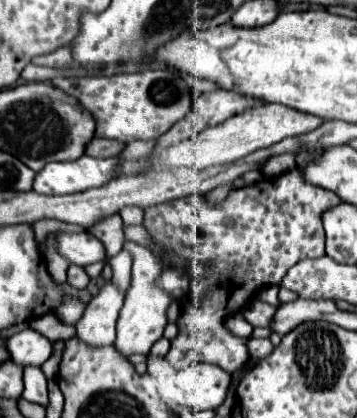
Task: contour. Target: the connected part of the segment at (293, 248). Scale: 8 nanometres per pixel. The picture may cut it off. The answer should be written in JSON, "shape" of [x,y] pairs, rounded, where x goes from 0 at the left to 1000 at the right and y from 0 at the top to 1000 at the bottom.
{"shape":[[[818,404],[796,419],[779,419],[768,433],[734,428],[711,443],[661,452],[650,471],[605,495],[571,486],[566,467],[532,467],[515,476],[487,476],[482,486],[459,486],[459,495],[426,495],[426,505],[403,505],[403,543],[426,562],[431,581],[476,596],[487,634],[527,644],[538,663],[532,720],[499,763],[504,792],[499,806],[482,811],[482,830],[465,849],[465,859],[499,883],[485,880],[490,892],[549,864],[594,868],[639,892],[655,892],[700,859],[695,840],[683,840],[689,811],[644,801],[627,782],[627,763],[661,744],[678,744],[678,734],[689,734],[689,725],[728,691],[784,677],[801,648],[835,624],[908,610],[908,548],[896,514],[908,500],[936,495],[941,486],[952,486],[952,476],[941,476],[930,457],[863,438],[852,419]]]}

